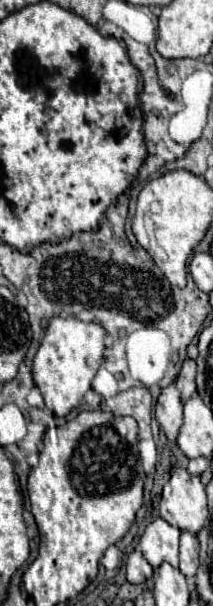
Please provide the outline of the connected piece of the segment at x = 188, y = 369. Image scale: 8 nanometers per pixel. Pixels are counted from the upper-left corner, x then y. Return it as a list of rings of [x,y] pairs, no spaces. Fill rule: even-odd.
[[[187,359],[187,361],[183,363],[183,369],[181,369],[175,385],[177,385],[179,393],[181,393],[181,401],[185,403],[185,401],[195,393],[195,389],[197,389],[197,387],[195,387],[195,361]]]

